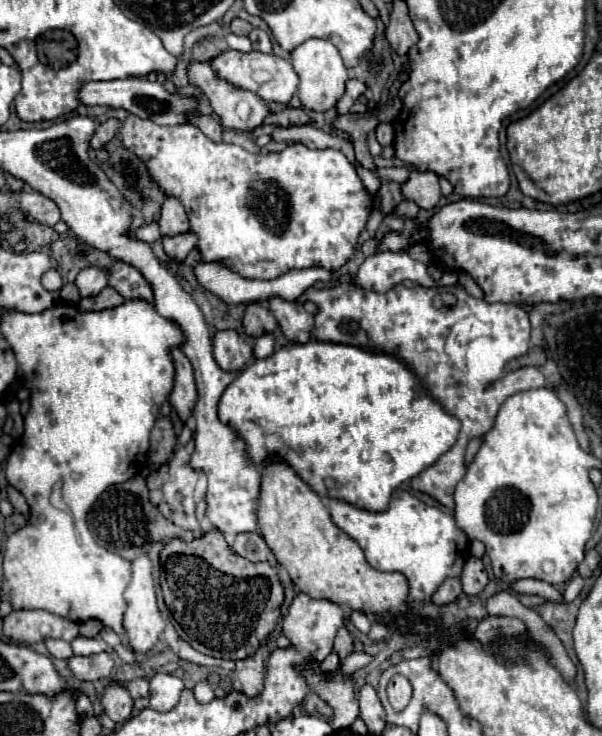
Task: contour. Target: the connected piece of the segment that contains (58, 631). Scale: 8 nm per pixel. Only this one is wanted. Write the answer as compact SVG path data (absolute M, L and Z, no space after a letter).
M12 610L4 616L4 634L22 644L34 644L46 638L74 640L78 636L78 624L46 610Z

